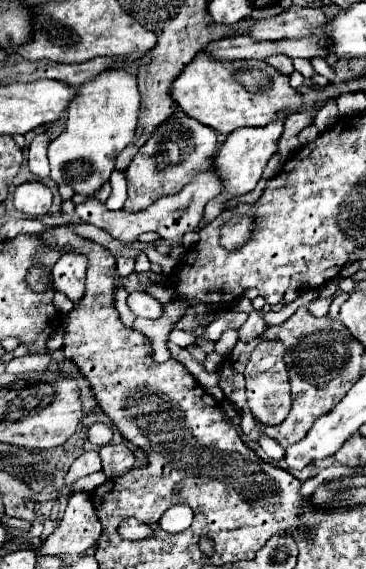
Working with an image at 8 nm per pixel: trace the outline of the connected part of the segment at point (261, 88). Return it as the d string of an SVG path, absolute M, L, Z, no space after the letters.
M199 50L195 58L183 68L183 72L173 80L169 94L189 118L195 118L197 122L221 134L231 134L241 126L265 126L277 116L281 108L289 106L289 110L301 110L303 104L303 96L289 86L289 76L279 74L263 60L215 60L209 52L205 54L205 50Z

